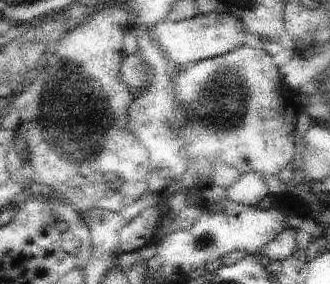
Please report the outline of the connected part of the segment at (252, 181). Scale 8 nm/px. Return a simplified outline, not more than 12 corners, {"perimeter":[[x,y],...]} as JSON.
{"perimeter":[[245,172],[226,195],[255,207],[270,191],[257,172]]}

